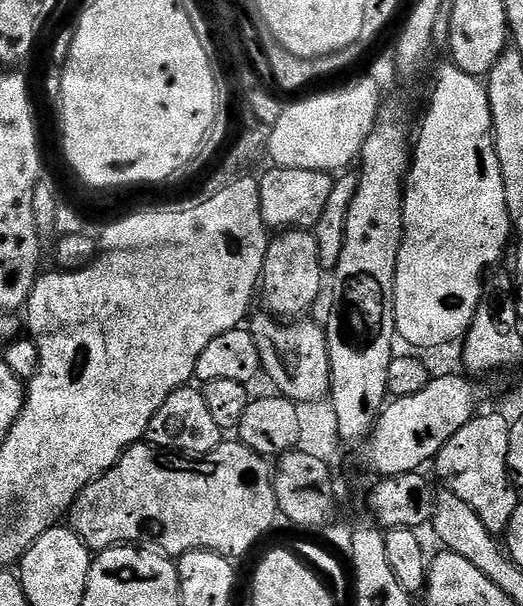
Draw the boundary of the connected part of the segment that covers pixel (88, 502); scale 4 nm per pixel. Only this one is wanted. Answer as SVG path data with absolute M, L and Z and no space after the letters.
M141 441L135 447L128 448L124 456L121 457L112 468L101 475L100 478L94 480L91 485L84 488L72 503L70 508L70 526L76 536L87 545L88 550L93 553L108 550L109 547L118 547L121 545L140 545L144 539L153 539L155 546L159 548L163 554L169 557L179 557L190 553L191 551L213 551L219 555L224 555L227 559L239 561L278 520L278 508L276 505L276 489L274 486L273 468L268 468L269 460L265 456L257 455L255 451L245 447L239 441L221 442L220 446L212 452L211 455L201 458L199 461L193 461L188 457L169 457L167 454L161 453L157 448L149 445L147 442Z

